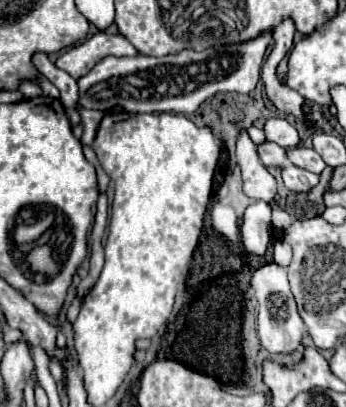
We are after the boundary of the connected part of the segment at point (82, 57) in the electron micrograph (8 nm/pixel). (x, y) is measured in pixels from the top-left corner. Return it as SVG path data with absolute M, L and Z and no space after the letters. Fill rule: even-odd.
M99 32L91 38L87 38L83 44L69 48L65 54L61 54L55 62L57 68L71 74L75 80L85 76L99 60L107 56L137 56L139 52L123 38L121 34L105 34Z

